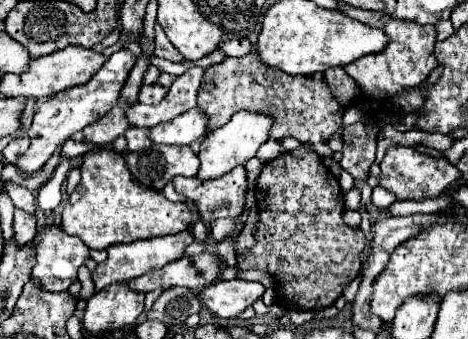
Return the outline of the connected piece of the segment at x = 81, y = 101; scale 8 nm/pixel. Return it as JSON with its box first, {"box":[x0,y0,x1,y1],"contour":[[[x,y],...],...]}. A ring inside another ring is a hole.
{"box":[16,53,136,175],"contour":[[[114,53],[112,57],[108,57],[108,61],[102,65],[100,73],[96,73],[88,83],[80,85],[80,87],[72,87],[68,91],[62,91],[58,95],[52,95],[46,103],[42,103],[34,115],[34,121],[28,129],[28,137],[30,137],[30,147],[28,151],[16,161],[16,167],[20,173],[30,175],[38,169],[44,167],[44,163],[52,157],[52,153],[56,151],[56,147],[60,147],[68,137],[72,137],[76,131],[82,131],[86,125],[98,121],[100,117],[104,117],[118,101],[120,89],[126,83],[128,73],[132,71],[136,63],[136,55],[128,53],[128,55],[118,55]]]}

